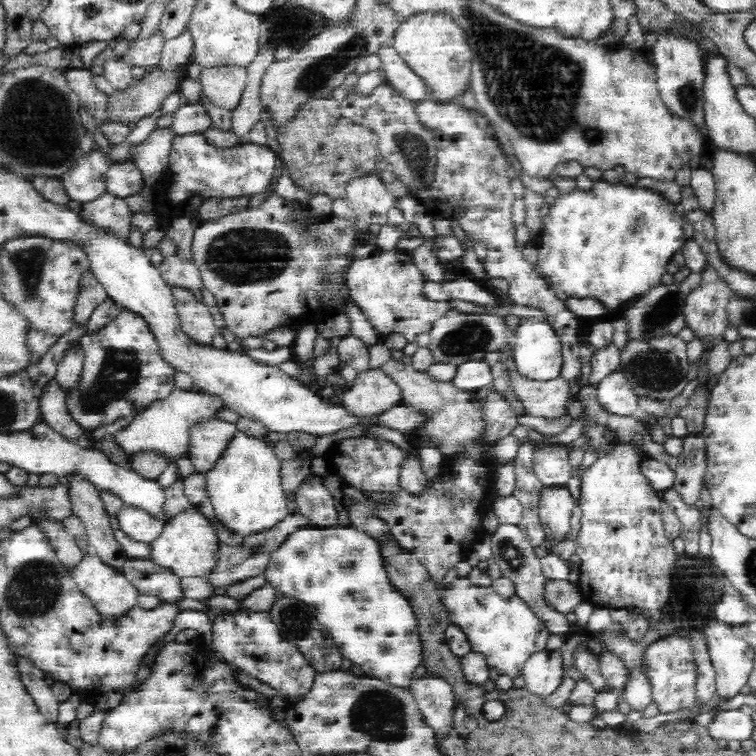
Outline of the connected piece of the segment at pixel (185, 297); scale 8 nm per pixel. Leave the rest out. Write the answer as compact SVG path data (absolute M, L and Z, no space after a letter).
M174 288L173 298L180 324L180 331L188 337L190 343L198 347L212 348L214 338L220 327L214 324L212 314L203 305L197 293L187 289Z

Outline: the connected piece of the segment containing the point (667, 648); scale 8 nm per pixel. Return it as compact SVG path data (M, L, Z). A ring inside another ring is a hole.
M670 635L648 646L646 661L650 663L652 698L660 711L669 713L684 708L696 698L697 672L688 639Z

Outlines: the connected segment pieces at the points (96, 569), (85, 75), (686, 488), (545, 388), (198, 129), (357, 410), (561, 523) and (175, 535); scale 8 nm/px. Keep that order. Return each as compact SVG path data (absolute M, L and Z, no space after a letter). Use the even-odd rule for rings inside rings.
M93 552L82 558L82 562L71 571L71 575L78 588L93 602L96 610L108 620L117 621L118 617L128 614L137 604L139 592L121 569L102 562Z
M83 69L66 70L66 80L69 88L79 98L81 104L86 105L87 111L94 117L95 126L110 122L108 115L108 95L100 92L93 81L94 75Z
M690 434L684 438L682 454L677 458L675 471L673 491L679 496L680 502L684 506L692 508L698 500L700 501L700 489L705 481L705 473L707 472L707 454L703 437Z
M512 355L508 365L512 371L512 387L526 415L546 418L550 422L566 418L568 385L560 377L538 384L519 375L512 363Z
M204 101L182 103L180 108L172 113L172 122L167 128L172 138L184 138L190 134L203 134L214 127L215 120L210 115L210 109Z
M370 369L357 376L354 384L341 393L342 403L357 416L370 416L404 402L402 387L378 369Z
M543 485L540 494L538 514L546 527L546 540L554 544L571 530L569 522L577 500L567 485Z
M193 505L167 521L160 536L149 546L153 551L154 562L184 578L212 573L218 562L222 544L216 521L210 520L198 505Z

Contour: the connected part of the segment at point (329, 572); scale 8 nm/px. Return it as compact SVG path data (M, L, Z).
M352 524L332 528L300 528L290 534L278 551L272 554L265 574L266 580L284 597L304 601L310 606L318 622L330 632L328 635L337 644L343 658L360 664L363 674L407 687L414 670L423 660L418 617L408 597L391 584L377 539Z

